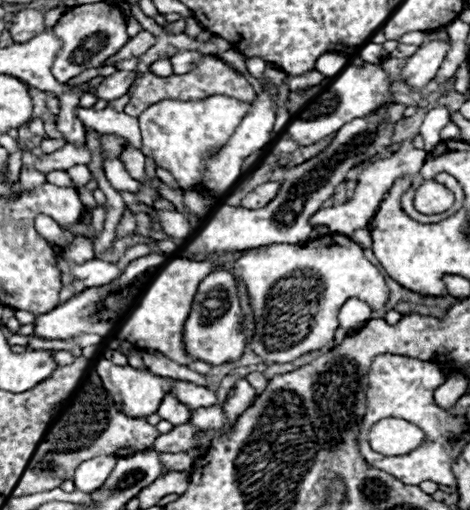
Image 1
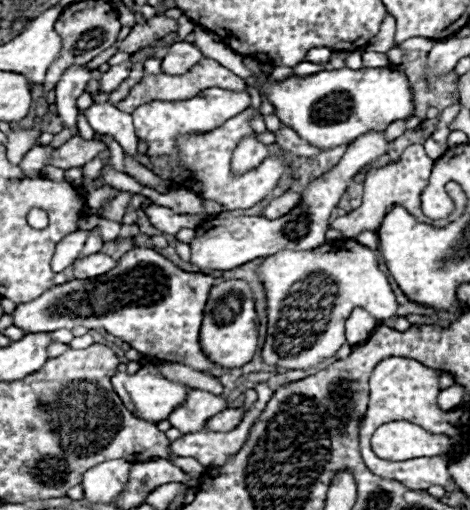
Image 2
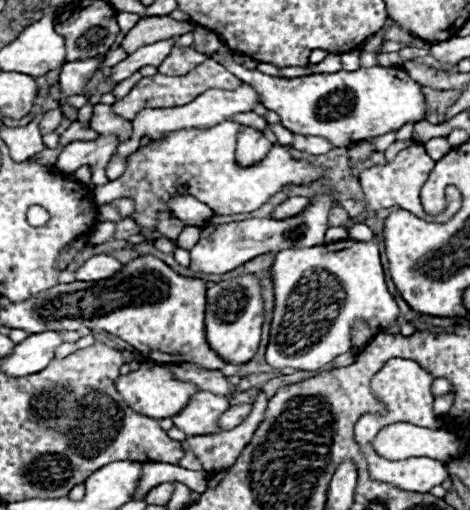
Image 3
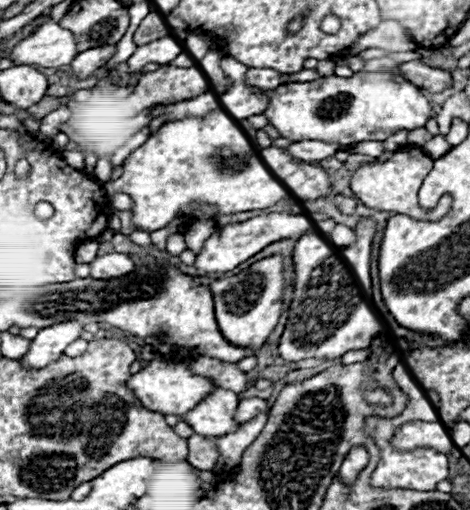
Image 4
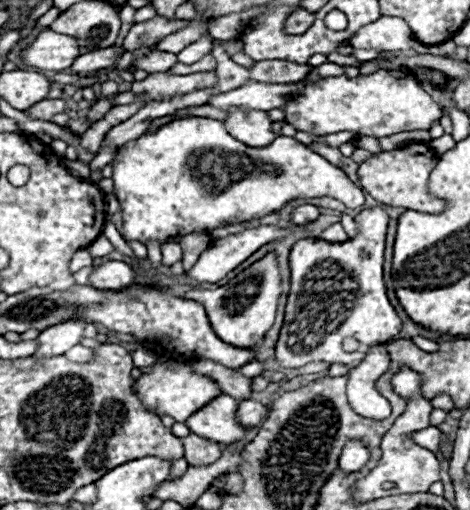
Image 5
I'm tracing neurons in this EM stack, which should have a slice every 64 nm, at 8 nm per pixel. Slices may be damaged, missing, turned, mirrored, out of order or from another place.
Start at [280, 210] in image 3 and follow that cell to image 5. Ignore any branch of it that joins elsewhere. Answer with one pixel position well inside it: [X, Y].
[301, 216]

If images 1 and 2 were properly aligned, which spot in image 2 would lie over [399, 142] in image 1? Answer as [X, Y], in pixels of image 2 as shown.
[408, 149]

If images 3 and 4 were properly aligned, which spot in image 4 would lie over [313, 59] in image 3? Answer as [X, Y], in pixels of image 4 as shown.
[306, 64]

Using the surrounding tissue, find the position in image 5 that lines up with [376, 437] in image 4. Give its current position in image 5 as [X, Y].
[370, 441]

